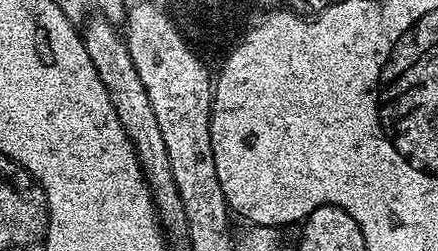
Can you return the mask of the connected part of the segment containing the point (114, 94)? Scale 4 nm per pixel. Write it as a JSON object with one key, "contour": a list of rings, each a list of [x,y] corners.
{"contour":[[[90,16],[81,27],[82,43],[96,68],[96,76],[100,76],[100,84],[108,88],[108,100],[112,100],[112,108],[134,145],[138,163],[150,185],[150,195],[154,201],[154,209],[158,212],[158,221],[171,235],[186,233],[186,209],[180,200],[180,192],[176,188],[176,180],[172,180],[172,168],[168,164],[168,148],[164,144],[164,132],[160,132],[160,123],[156,121],[156,112],[152,112],[152,100],[148,100],[148,92],[144,92],[144,84],[140,84],[140,72],[136,72],[136,64],[132,64],[132,56],[126,47],[126,39],[113,21],[101,16]]]}

